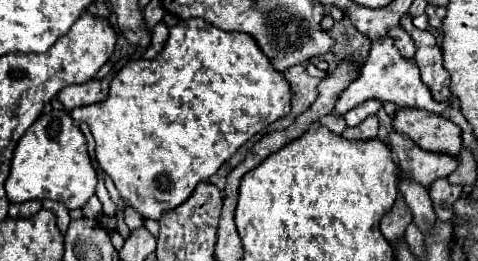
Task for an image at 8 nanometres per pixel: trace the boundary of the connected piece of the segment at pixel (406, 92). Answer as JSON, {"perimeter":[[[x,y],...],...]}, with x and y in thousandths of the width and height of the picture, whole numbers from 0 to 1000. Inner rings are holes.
{"perimeter":[[[816,138],[803,146],[782,146],[774,153],[774,207],[757,253],[753,299],[741,307],[707,375],[699,437],[724,437],[732,414],[757,398],[770,375],[791,375],[799,391],[824,391],[828,406],[858,406],[858,414],[874,414],[874,421],[891,421],[904,437],[929,437],[941,414],[941,383],[933,391],[912,391],[895,345],[895,330],[879,307],[874,284],[874,253],[866,230],[837,215],[833,184],[824,176],[824,153]]]}

